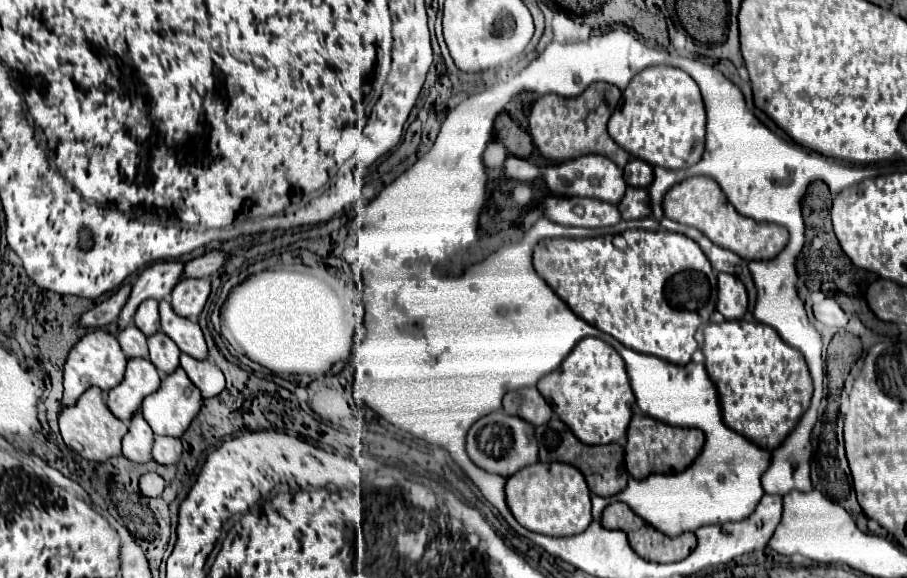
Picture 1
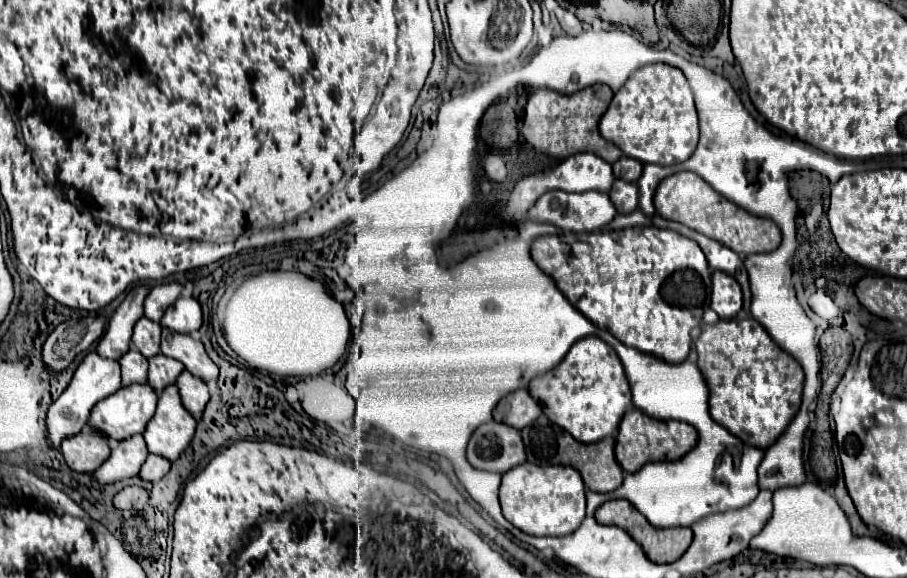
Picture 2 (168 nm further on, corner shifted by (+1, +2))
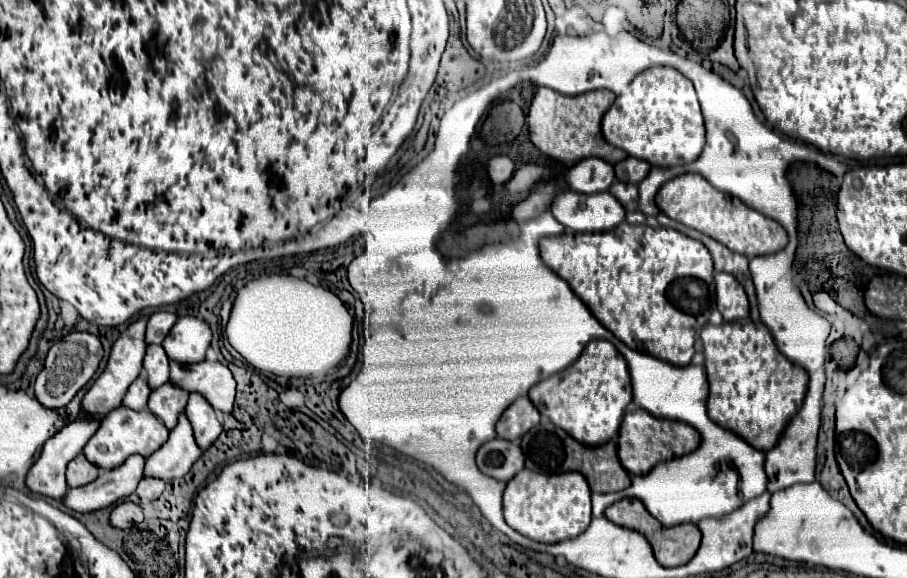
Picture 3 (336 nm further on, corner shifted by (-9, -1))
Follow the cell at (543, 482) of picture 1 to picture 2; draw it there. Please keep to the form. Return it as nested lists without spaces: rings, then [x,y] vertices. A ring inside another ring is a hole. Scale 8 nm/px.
[[[524,462],[502,476],[500,506],[504,518],[532,536],[572,534],[586,516],[586,488],[578,470],[570,466],[538,466]]]

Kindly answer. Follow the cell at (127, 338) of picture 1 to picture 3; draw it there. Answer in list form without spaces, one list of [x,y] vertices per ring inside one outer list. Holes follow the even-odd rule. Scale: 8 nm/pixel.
[[[140,375],[128,389],[128,393],[124,397],[124,407],[132,409],[132,411],[144,411],[146,403],[148,403],[148,395],[150,395],[150,389],[146,385],[146,379]]]

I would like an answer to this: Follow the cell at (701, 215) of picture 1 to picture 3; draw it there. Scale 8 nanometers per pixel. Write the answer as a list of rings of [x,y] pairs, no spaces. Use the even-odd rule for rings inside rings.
[[[684,173],[664,183],[656,193],[656,205],[670,219],[680,221],[682,225],[688,225],[700,233],[708,233],[718,243],[726,245],[730,251],[746,255],[748,259],[756,255],[776,253],[788,243],[788,235],[780,223],[750,209],[740,199],[720,193],[700,173]]]

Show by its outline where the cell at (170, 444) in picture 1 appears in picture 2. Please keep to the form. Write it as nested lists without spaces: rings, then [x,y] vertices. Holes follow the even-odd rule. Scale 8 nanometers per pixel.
[[[148,456],[148,460],[142,464],[140,476],[142,476],[144,480],[158,482],[170,468],[172,468],[170,460],[162,460],[162,456]]]

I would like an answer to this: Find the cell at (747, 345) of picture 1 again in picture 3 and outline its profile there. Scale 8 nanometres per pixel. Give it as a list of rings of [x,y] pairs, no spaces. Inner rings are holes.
[[[734,321],[706,325],[700,337],[704,343],[704,369],[710,383],[708,417],[716,425],[740,435],[752,447],[760,451],[772,449],[790,417],[802,407],[808,387],[806,371],[776,349],[764,323]]]

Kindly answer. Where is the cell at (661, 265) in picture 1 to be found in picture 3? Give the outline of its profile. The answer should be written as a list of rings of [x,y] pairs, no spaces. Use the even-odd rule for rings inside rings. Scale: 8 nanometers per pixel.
[[[620,223],[604,233],[572,233],[540,239],[540,257],[590,307],[594,317],[634,351],[688,365],[696,329],[704,327],[714,299],[714,267],[708,249],[674,229]]]

